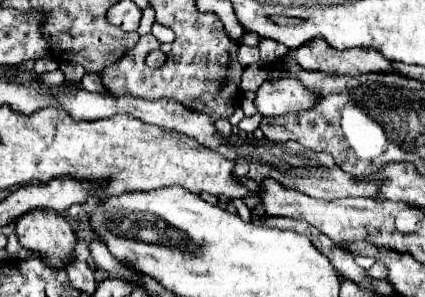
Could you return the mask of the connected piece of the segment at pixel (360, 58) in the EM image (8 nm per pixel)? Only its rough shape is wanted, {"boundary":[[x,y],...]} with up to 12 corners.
{"boundary":[[323,38],[289,56],[325,74],[393,72],[373,48],[331,48]]}

